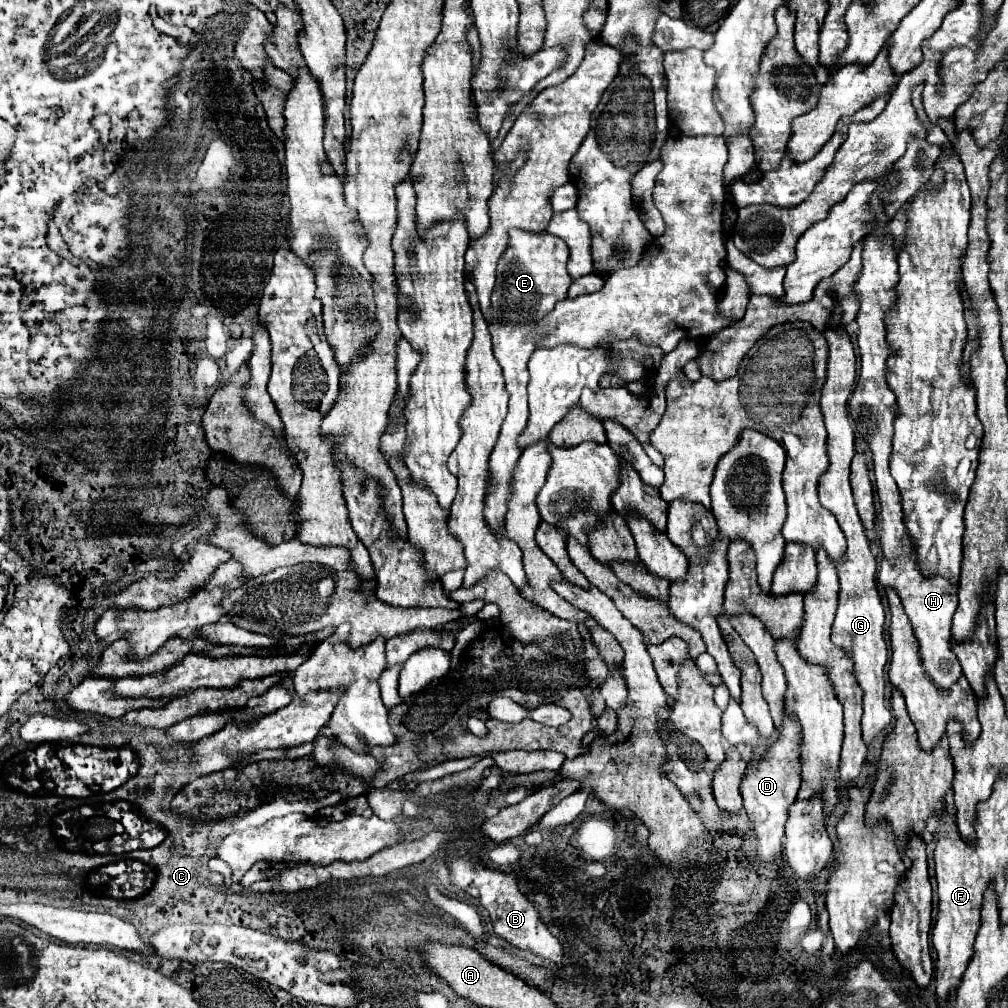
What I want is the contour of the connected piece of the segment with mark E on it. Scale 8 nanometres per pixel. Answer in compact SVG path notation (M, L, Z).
M519 228L509 230L509 246L497 264L497 284L491 294L491 320L489 332L493 338L493 352L497 362L501 364L507 392L511 394L509 400L509 414L501 426L499 440L491 452L489 466L491 466L491 488L485 504L485 518L493 530L505 520L507 512L507 496L511 484L511 472L521 456L521 448L517 446L517 436L525 430L529 410L527 410L527 360L535 350L533 342L525 342L527 336L533 332L537 322L545 318L559 300L567 298L567 290L571 286L571 278L565 270L569 258L567 244L549 234L549 232L525 232Z

